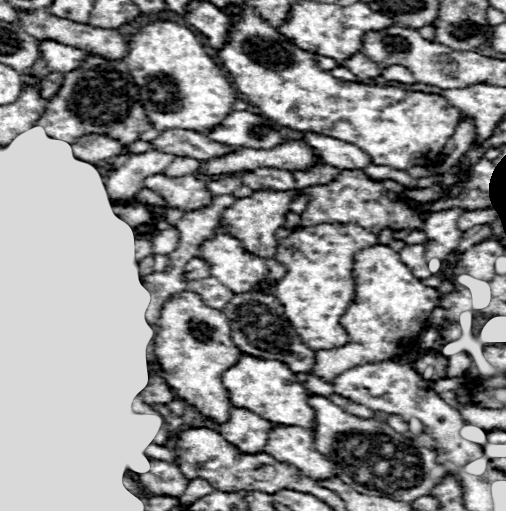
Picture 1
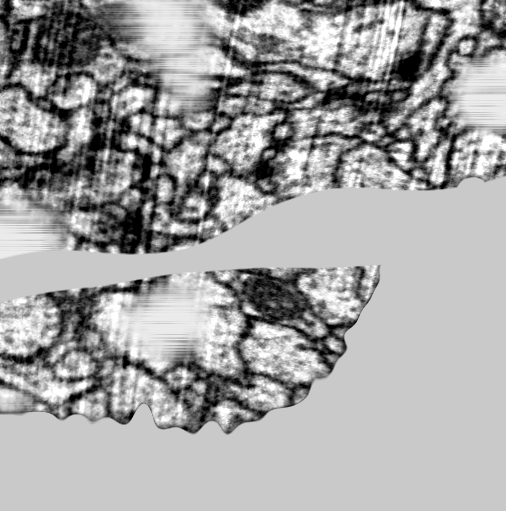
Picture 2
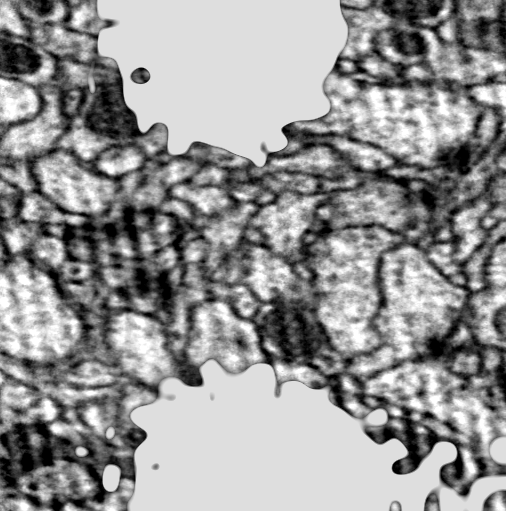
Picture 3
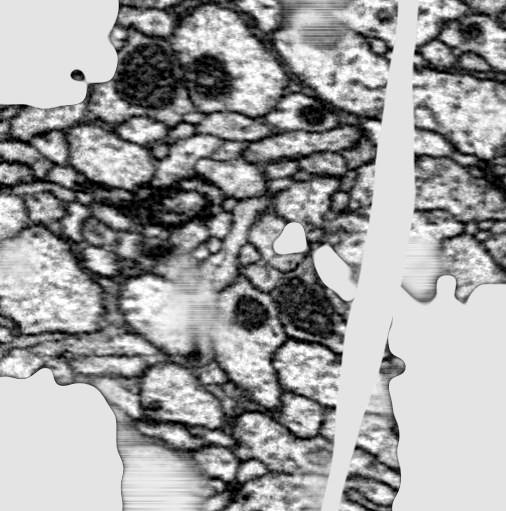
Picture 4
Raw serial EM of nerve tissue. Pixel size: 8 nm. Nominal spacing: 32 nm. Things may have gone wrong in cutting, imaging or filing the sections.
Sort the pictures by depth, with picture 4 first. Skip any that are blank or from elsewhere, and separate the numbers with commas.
4, 1, 3, 2

